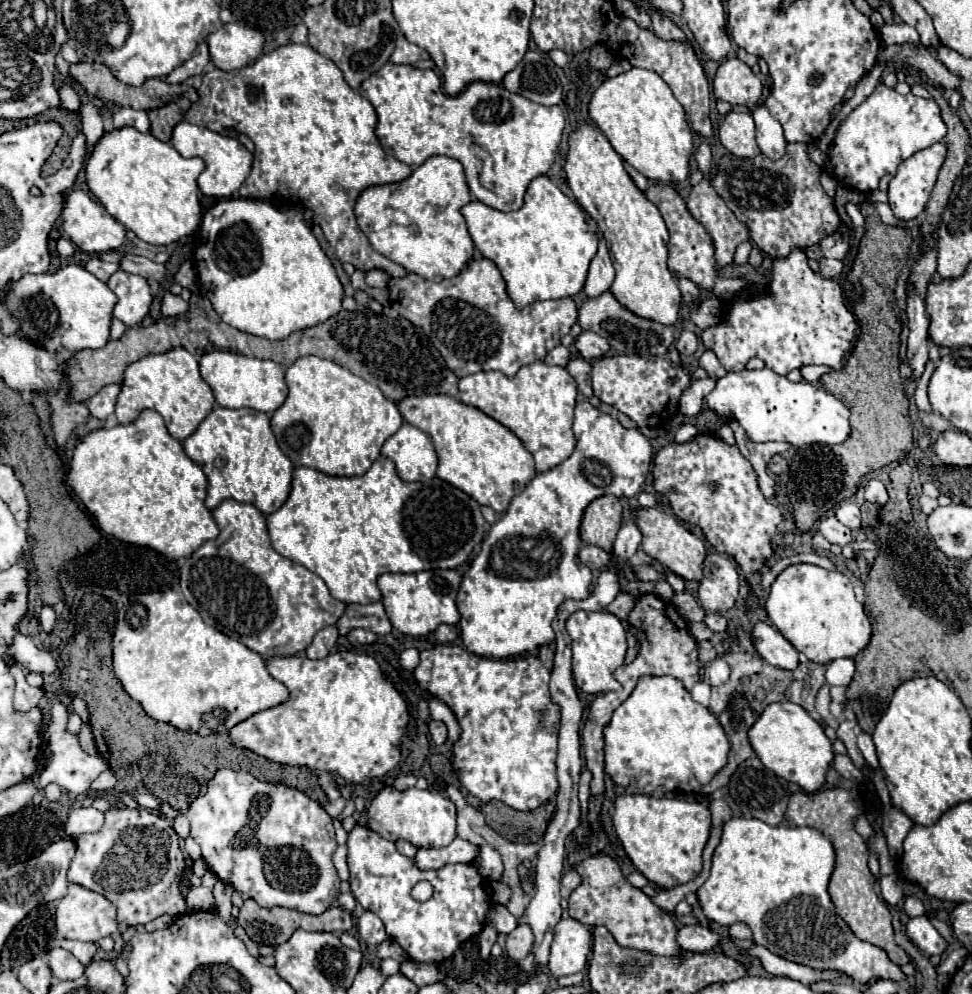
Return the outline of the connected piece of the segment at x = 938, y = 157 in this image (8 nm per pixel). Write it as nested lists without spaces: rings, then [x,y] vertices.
[[[934,143],[932,147],[922,149],[922,151],[914,153],[912,157],[908,157],[906,161],[902,161],[896,175],[888,183],[888,203],[892,207],[892,213],[898,219],[908,221],[908,219],[918,217],[924,211],[926,201],[930,197],[930,191],[936,183],[936,177],[938,177],[938,171],[940,171],[944,159],[946,159],[946,145],[944,143]]]

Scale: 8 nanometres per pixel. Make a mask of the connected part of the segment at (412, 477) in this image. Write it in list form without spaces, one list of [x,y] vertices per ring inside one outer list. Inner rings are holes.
[[[408,423],[386,439],[382,455],[394,461],[404,481],[430,481],[436,475],[438,457],[430,437]]]

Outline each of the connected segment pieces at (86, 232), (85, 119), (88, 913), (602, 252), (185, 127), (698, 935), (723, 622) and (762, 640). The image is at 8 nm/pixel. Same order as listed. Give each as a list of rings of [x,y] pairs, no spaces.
[[[74,189],[74,191],[70,191],[64,197],[60,219],[62,219],[64,233],[70,237],[70,241],[74,245],[78,245],[86,253],[114,251],[114,249],[118,249],[126,241],[126,229],[124,229],[124,225],[118,223],[112,215],[108,215],[106,209],[94,197],[90,197],[90,193],[86,193],[82,189]]]
[[[84,91],[80,93],[80,99],[82,99],[82,133],[86,137],[86,151],[90,151],[96,145],[98,137],[102,137],[104,127],[96,105],[88,103],[88,97]]]
[[[70,883],[68,893],[64,899],[56,903],[56,933],[62,939],[76,939],[76,941],[92,941],[96,943],[102,937],[108,937],[116,933],[116,909],[102,897],[100,893],[94,893],[90,889],[82,889],[80,885]]]
[[[586,219],[590,229],[598,235],[600,239],[600,247],[598,247],[598,253],[594,255],[592,263],[590,263],[590,269],[588,269],[588,279],[586,279],[586,285],[584,285],[584,291],[588,297],[598,297],[602,295],[604,291],[610,289],[612,281],[614,281],[614,267],[612,267],[612,261],[608,257],[608,247],[606,247],[606,241],[596,225],[594,219]]]
[[[180,121],[172,133],[172,145],[182,157],[200,157],[206,163],[206,169],[198,177],[198,187],[208,197],[234,197],[244,179],[250,175],[252,153],[232,137]]]
[[[684,925],[676,933],[676,941],[678,941],[680,947],[684,947],[688,951],[704,953],[704,951],[712,951],[718,945],[720,937],[716,933],[712,933],[710,929],[706,929],[706,927]]]
[[[708,613],[706,615],[706,625],[714,631],[714,633],[720,633],[720,635],[728,635],[728,619],[724,615],[718,615],[718,613]]]
[[[756,623],[752,629],[752,645],[756,653],[770,665],[782,667],[782,669],[796,669],[798,667],[798,651],[792,647],[788,639],[782,637],[782,633],[768,625],[768,623]]]

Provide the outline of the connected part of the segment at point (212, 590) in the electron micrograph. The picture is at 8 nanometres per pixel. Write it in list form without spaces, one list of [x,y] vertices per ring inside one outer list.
[[[226,499],[212,509],[212,517],[220,529],[218,537],[214,541],[206,541],[204,545],[200,545],[184,561],[180,571],[180,587],[184,599],[202,615],[202,619],[210,627],[244,643],[248,649],[268,659],[298,655],[312,643],[314,635],[320,629],[336,625],[338,617],[346,609],[346,603],[334,599],[326,583],[316,573],[274,551],[268,539],[266,517],[254,505],[240,503],[236,499]]]

